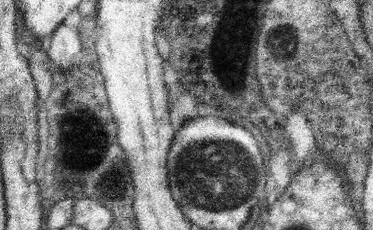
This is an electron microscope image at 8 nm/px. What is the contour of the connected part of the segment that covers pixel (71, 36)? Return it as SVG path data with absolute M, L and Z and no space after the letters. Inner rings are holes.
M63 23L56 26L54 33L45 43L45 53L54 66L58 66L64 74L71 71L73 58L80 52L79 34Z

